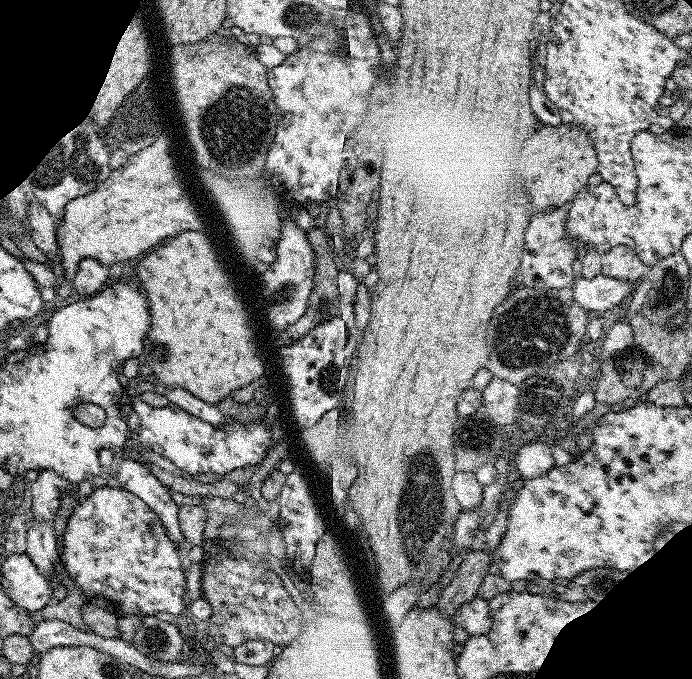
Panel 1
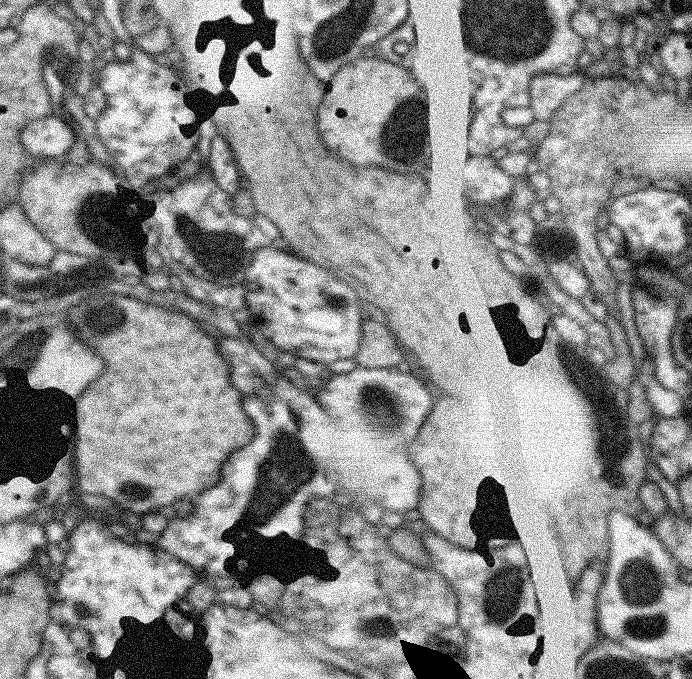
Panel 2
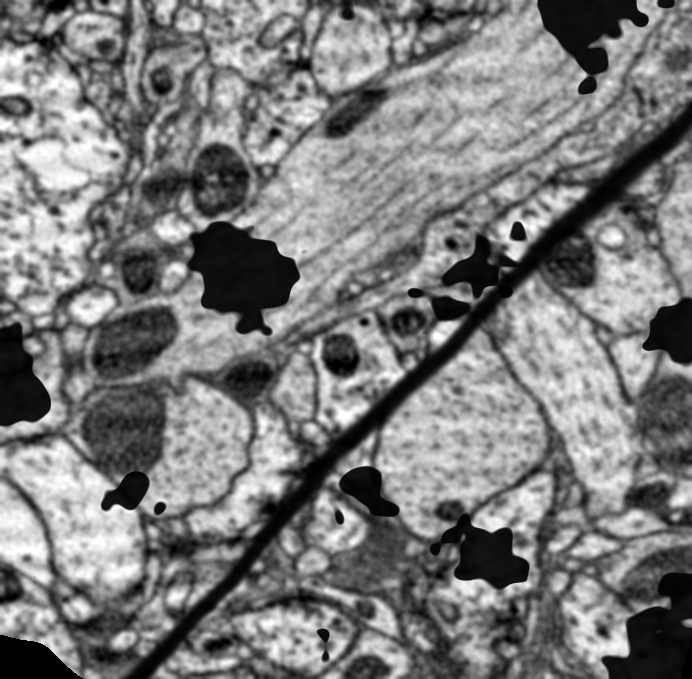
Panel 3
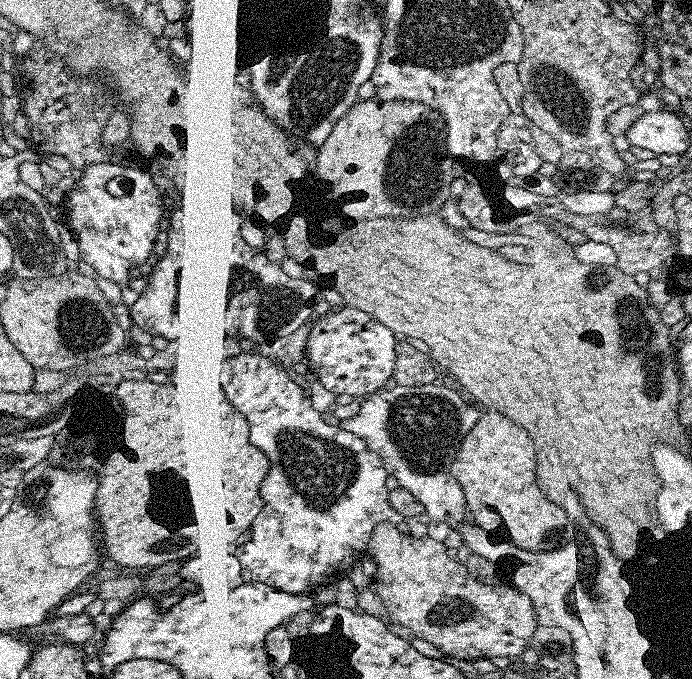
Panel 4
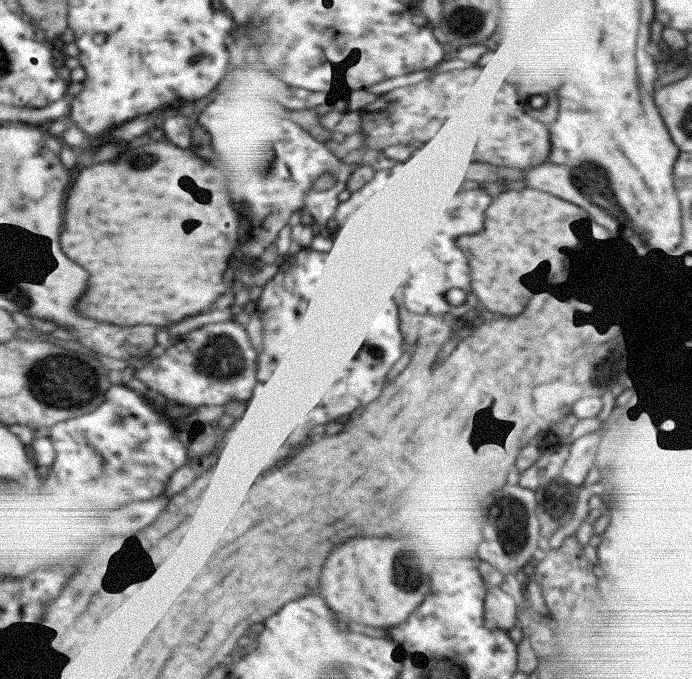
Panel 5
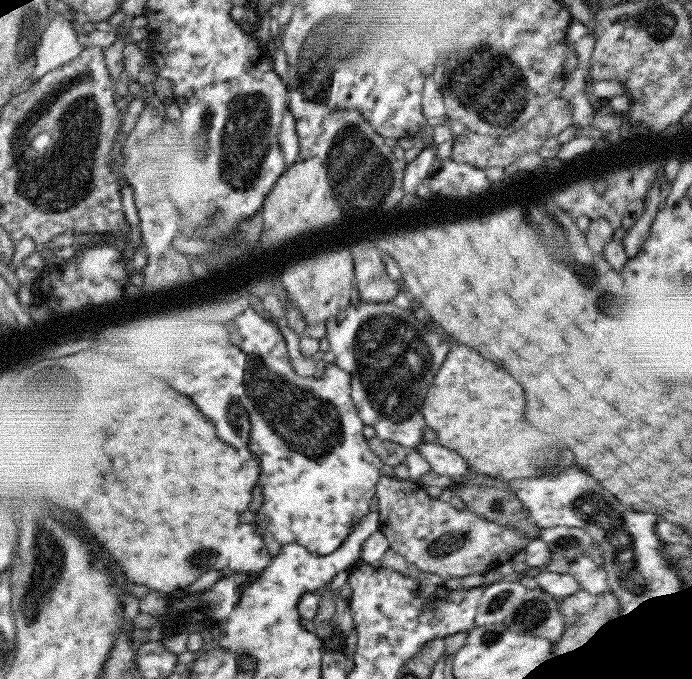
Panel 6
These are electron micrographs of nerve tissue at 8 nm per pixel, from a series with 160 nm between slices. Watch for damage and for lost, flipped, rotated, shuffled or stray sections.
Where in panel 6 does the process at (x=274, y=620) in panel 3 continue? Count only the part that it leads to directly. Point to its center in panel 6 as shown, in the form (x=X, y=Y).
(x=391, y=619)

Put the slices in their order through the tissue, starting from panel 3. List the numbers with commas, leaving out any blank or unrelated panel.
3, 1, 5, 2, 4, 6

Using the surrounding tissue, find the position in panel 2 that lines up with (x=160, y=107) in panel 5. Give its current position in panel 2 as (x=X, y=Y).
(x=148, y=545)

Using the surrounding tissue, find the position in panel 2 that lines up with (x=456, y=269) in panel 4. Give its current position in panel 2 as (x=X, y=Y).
(x=430, y=252)

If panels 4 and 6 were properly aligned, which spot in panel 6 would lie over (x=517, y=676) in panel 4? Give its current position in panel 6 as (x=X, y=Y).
(x=543, y=572)

